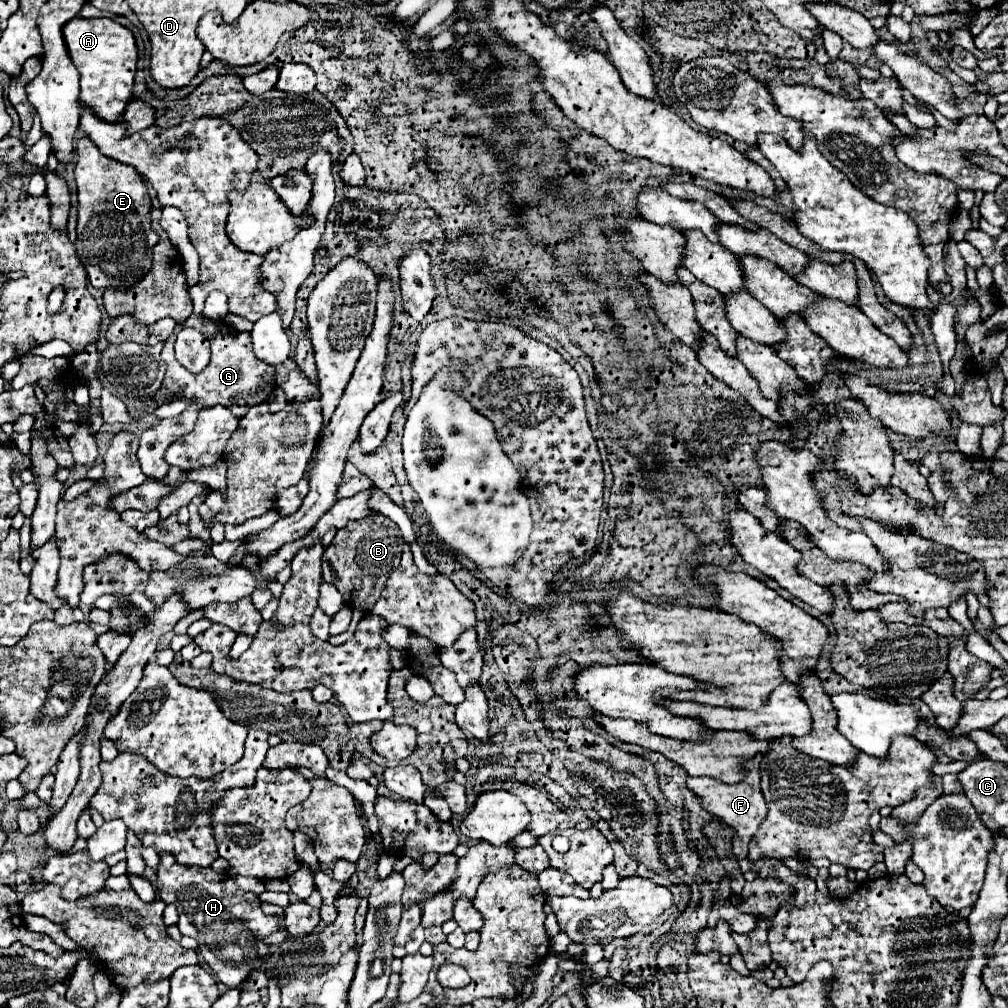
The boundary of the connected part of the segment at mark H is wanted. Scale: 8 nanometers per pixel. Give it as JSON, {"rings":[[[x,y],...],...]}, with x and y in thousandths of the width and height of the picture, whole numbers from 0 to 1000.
{"rings":[[[159,846],[159,858],[155,862],[155,868],[157,868],[157,874],[155,874],[157,890],[163,896],[173,896],[175,902],[177,902],[179,926],[188,928],[196,934],[196,945],[200,947],[200,951],[208,957],[208,961],[216,967],[216,971],[224,979],[236,981],[238,975],[248,969],[252,949],[258,951],[258,949],[266,947],[268,939],[262,932],[266,928],[278,924],[278,910],[276,908],[262,908],[258,904],[258,900],[254,898],[254,888],[252,886],[240,884],[228,868],[218,868],[210,860],[183,860],[183,858],[175,856],[173,848]]]}

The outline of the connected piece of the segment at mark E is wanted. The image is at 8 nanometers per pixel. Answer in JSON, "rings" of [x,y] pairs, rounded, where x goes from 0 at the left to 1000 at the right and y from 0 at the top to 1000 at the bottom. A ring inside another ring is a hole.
{"rings":[[[79,136],[75,144],[73,176],[77,182],[77,237],[75,249],[87,271],[87,279],[97,287],[127,287],[139,279],[151,263],[151,247],[157,241],[157,233],[149,227],[149,193],[143,178],[131,164],[121,164],[103,156],[87,136]]]}

